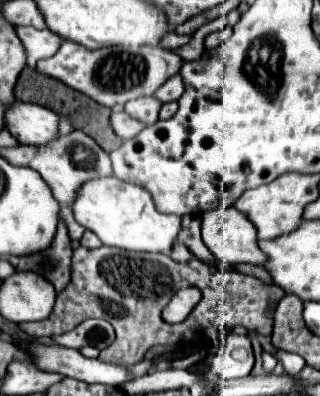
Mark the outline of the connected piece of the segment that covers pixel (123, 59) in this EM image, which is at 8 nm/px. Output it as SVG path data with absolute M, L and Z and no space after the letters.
M65 40L59 52L51 58L39 60L37 68L39 72L45 72L51 78L57 78L71 88L83 92L85 96L93 98L95 102L111 108L115 104L125 104L127 100L141 98L141 96L153 96L153 92L165 84L171 76L175 76L183 66L183 58L177 56L171 50L165 48L147 48L141 50L123 48L123 46L111 46L111 48L99 48L99 50L87 50L81 44Z

